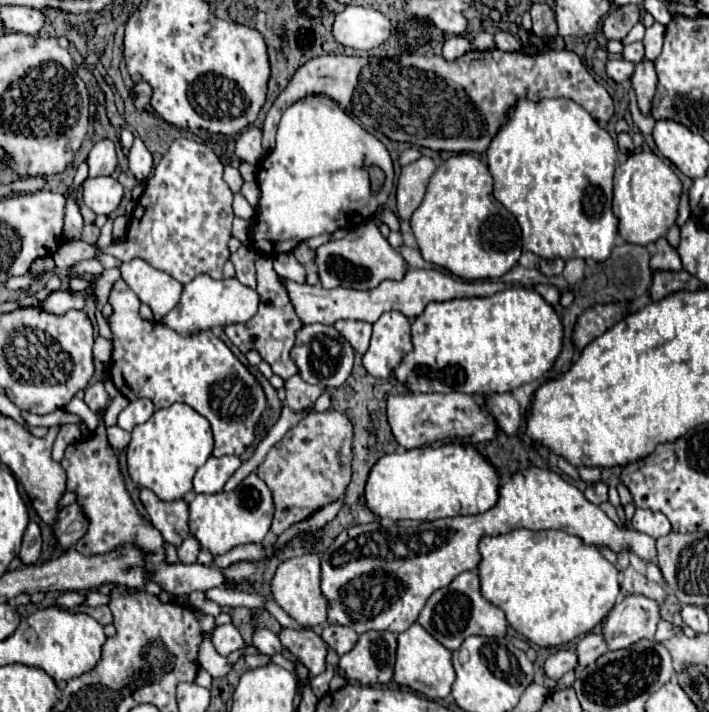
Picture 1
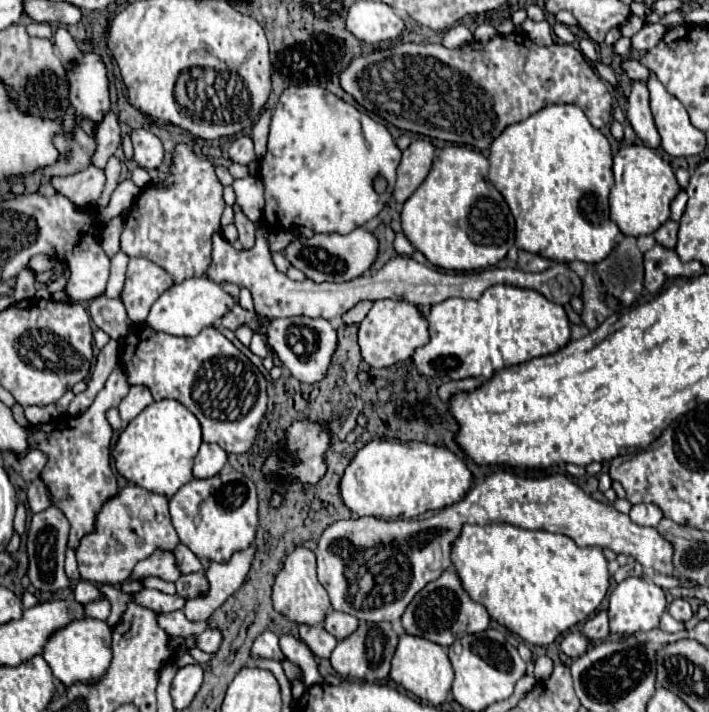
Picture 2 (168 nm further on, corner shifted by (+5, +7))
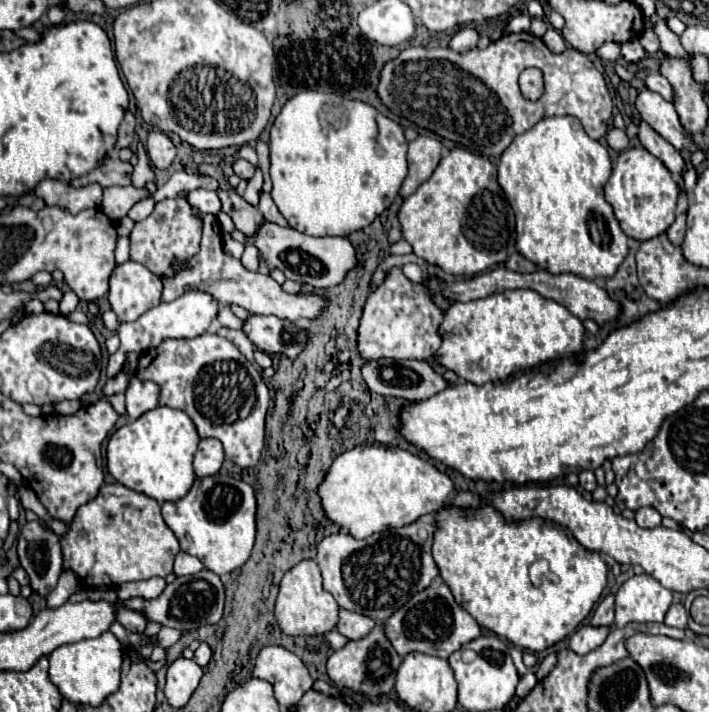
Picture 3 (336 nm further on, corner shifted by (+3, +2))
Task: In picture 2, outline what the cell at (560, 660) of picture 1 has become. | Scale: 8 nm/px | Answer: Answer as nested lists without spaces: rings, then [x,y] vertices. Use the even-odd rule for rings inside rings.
[[[570,632],[564,636],[564,640],[560,642],[560,650],[568,656],[568,658],[578,658],[588,650],[590,642],[588,638],[584,638],[580,632]]]

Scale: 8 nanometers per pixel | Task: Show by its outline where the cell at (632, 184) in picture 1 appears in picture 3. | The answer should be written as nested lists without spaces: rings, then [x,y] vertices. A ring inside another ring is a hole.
[[[630,147],[618,155],[616,167],[612,169],[604,193],[606,201],[614,207],[614,215],[622,231],[636,241],[652,239],[664,233],[674,223],[676,199],[680,189],[664,163],[644,147]]]

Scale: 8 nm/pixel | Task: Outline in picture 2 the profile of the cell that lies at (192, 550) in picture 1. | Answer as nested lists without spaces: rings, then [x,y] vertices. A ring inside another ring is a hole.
[[[178,544],[172,552],[176,556],[176,562],[180,566],[180,572],[184,572],[184,574],[202,572],[202,564],[200,564],[200,560],[196,558],[196,554],[190,548],[186,548],[184,544]]]

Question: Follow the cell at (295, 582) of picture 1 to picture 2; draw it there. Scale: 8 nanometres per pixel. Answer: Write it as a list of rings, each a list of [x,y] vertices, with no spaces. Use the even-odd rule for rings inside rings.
[[[300,546],[288,554],[272,586],[272,604],[274,610],[278,610],[296,624],[322,624],[326,612],[330,610],[330,600],[324,586],[316,578],[316,556],[312,550]]]

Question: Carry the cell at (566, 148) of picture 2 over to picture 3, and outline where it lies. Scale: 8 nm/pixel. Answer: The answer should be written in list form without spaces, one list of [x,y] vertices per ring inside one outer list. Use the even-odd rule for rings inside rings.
[[[548,117],[530,131],[516,135],[498,163],[498,183],[506,191],[516,215],[516,249],[536,267],[560,275],[574,273],[584,279],[608,279],[628,255],[628,237],[620,229],[610,203],[604,199],[604,183],[610,177],[608,151],[590,139],[576,117]]]

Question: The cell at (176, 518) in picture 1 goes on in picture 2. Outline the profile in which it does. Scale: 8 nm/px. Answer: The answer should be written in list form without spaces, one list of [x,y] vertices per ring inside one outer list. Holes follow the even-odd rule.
[[[128,484],[120,494],[108,500],[98,518],[96,532],[82,538],[76,560],[80,576],[94,584],[122,584],[130,578],[136,562],[148,558],[154,550],[174,550],[178,536],[168,512],[168,498],[148,492],[136,484]]]

